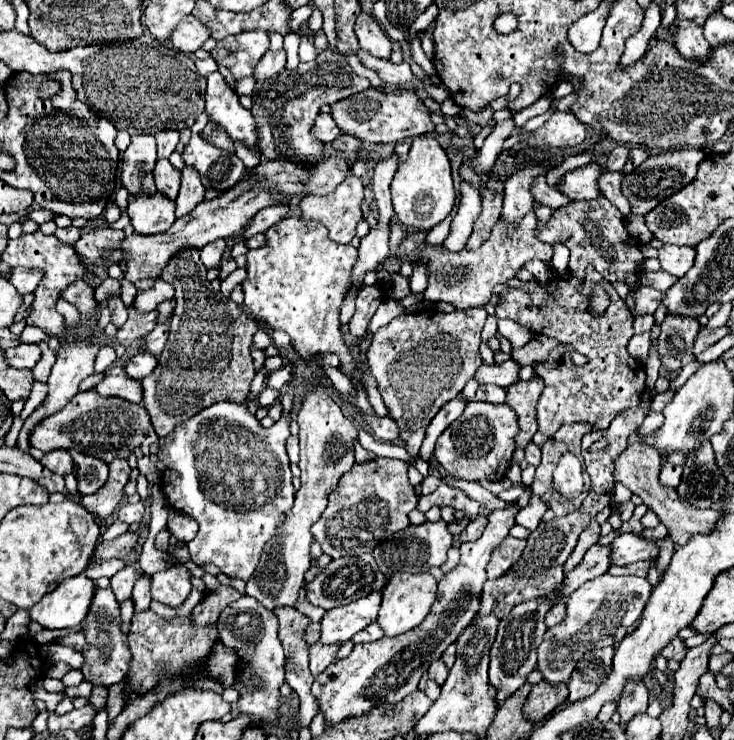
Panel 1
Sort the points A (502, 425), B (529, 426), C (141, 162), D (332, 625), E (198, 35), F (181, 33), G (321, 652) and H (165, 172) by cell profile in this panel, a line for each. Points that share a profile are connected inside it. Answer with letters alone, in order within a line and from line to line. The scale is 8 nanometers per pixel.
A
B
C
D
E F
G
H

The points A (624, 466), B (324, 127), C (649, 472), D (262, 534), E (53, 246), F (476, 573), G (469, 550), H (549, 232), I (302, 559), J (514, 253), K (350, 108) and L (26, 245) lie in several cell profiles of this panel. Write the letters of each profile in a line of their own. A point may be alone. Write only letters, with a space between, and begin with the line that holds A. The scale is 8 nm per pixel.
A C
B
D
E L
F G
H
I
J
K

